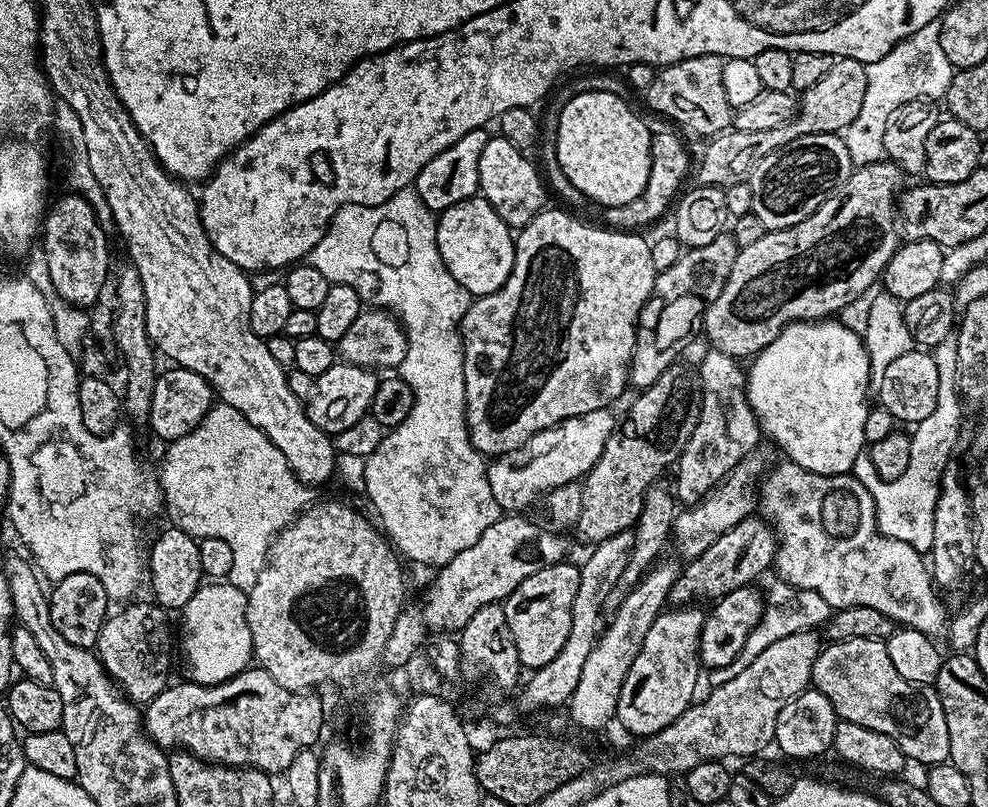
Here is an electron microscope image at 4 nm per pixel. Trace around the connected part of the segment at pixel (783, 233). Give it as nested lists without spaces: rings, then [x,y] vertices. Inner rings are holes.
[[[887,158],[880,160],[877,164],[861,164],[851,176],[846,178],[846,182],[842,182],[842,186],[838,186],[838,190],[833,196],[826,198],[826,202],[822,202],[822,206],[818,206],[818,210],[814,210],[812,216],[802,218],[802,222],[798,222],[794,226],[768,230],[762,238],[758,239],[758,242],[741,248],[738,258],[734,258],[734,270],[730,270],[730,278],[726,278],[726,286],[722,286],[722,294],[718,294],[718,298],[714,298],[714,302],[707,305],[702,312],[704,332],[708,335],[709,342],[712,343],[709,345],[722,354],[730,354],[737,358],[751,358],[766,346],[770,346],[770,342],[774,342],[774,338],[778,338],[778,334],[787,324],[792,324],[796,320],[827,320],[840,314],[847,304],[854,303],[875,280],[877,283],[883,277],[885,266],[890,262],[890,258],[896,253],[897,247],[901,243],[902,237],[898,231],[898,193],[902,188],[900,180],[902,181],[900,167]]]

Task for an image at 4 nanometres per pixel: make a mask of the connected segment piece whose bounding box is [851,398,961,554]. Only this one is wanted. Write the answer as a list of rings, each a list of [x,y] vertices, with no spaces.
[[[950,398],[944,402],[944,409],[934,410],[930,418],[922,418],[922,422],[911,429],[910,466],[906,466],[906,474],[902,474],[902,478],[883,480],[874,470],[874,462],[870,462],[867,454],[861,454],[851,470],[851,475],[856,476],[872,495],[876,507],[876,526],[880,533],[892,540],[906,542],[922,554],[931,553],[932,550],[934,506],[938,506],[940,480],[944,477],[944,469],[949,467],[948,458],[956,448],[956,438],[960,432],[960,404],[959,399]]]

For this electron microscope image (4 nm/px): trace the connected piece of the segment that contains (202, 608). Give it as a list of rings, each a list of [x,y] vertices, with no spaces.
[[[204,582],[194,598],[186,602],[182,610],[184,616],[184,641],[179,641],[178,648],[184,651],[184,660],[188,663],[188,672],[197,684],[221,684],[230,678],[234,678],[239,672],[253,663],[252,639],[250,638],[250,626],[246,622],[246,606],[248,605],[248,593],[236,588],[227,582]]]

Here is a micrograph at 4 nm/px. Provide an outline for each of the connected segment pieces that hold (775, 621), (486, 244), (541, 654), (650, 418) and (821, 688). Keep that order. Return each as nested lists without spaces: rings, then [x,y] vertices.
[[[775,571],[765,572],[760,577],[758,584],[766,601],[762,618],[758,622],[758,626],[754,626],[754,630],[750,630],[750,634],[746,638],[746,646],[742,646],[738,658],[734,658],[734,662],[730,662],[730,666],[713,668],[707,673],[709,685],[715,686],[722,682],[730,682],[730,678],[742,674],[742,670],[746,670],[746,666],[750,666],[750,662],[754,662],[754,658],[758,658],[758,654],[762,654],[762,650],[766,650],[766,646],[770,646],[770,642],[778,642],[778,638],[786,638],[790,634],[819,629],[821,626],[827,625],[828,619],[832,617],[834,609],[828,605],[826,598],[822,598],[822,594],[818,594],[814,590],[802,590],[790,586],[782,577],[776,575]]]
[[[479,194],[445,208],[436,216],[436,241],[438,254],[442,254],[442,262],[446,262],[446,270],[454,274],[455,280],[473,298],[494,294],[494,290],[510,278],[510,270],[514,270],[516,241],[513,229],[498,218],[494,206]]]
[[[561,562],[530,574],[503,601],[506,626],[518,648],[518,658],[525,669],[535,670],[546,666],[546,662],[562,650],[567,635],[570,634],[570,606],[574,606],[574,594],[578,591],[579,567],[574,563]]]
[[[669,363],[658,382],[637,395],[640,397],[629,406],[628,417],[619,421],[598,462],[583,477],[582,510],[574,528],[576,532],[580,531],[582,539],[589,540],[589,545],[598,545],[606,538],[614,538],[614,534],[622,534],[633,527],[642,510],[643,498],[648,488],[661,479],[664,468],[671,469],[675,465],[686,442],[690,442],[690,434],[694,434],[694,426],[700,413],[700,377],[695,367],[687,368],[684,364],[676,363]]]
[[[850,638],[821,647],[814,662],[811,687],[828,699],[839,719],[855,722],[857,726],[867,726],[870,730],[878,730],[878,734],[886,734],[886,738],[894,738],[894,742],[898,742],[898,750],[902,750],[902,754],[909,761],[917,760],[918,763],[924,764],[923,766],[949,763],[950,729],[946,727],[946,714],[942,711],[942,702],[935,687],[930,684],[906,682],[906,678],[902,678],[902,674],[898,674],[898,670],[894,670],[890,663],[885,641]]]

